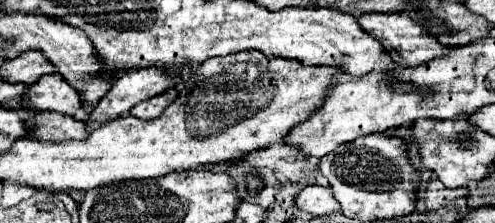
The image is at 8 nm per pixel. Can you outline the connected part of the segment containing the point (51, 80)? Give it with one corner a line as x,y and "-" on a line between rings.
47,74
37,84
29,86
21,100
27,112
59,112
75,116
81,108
79,92
65,82
61,74

